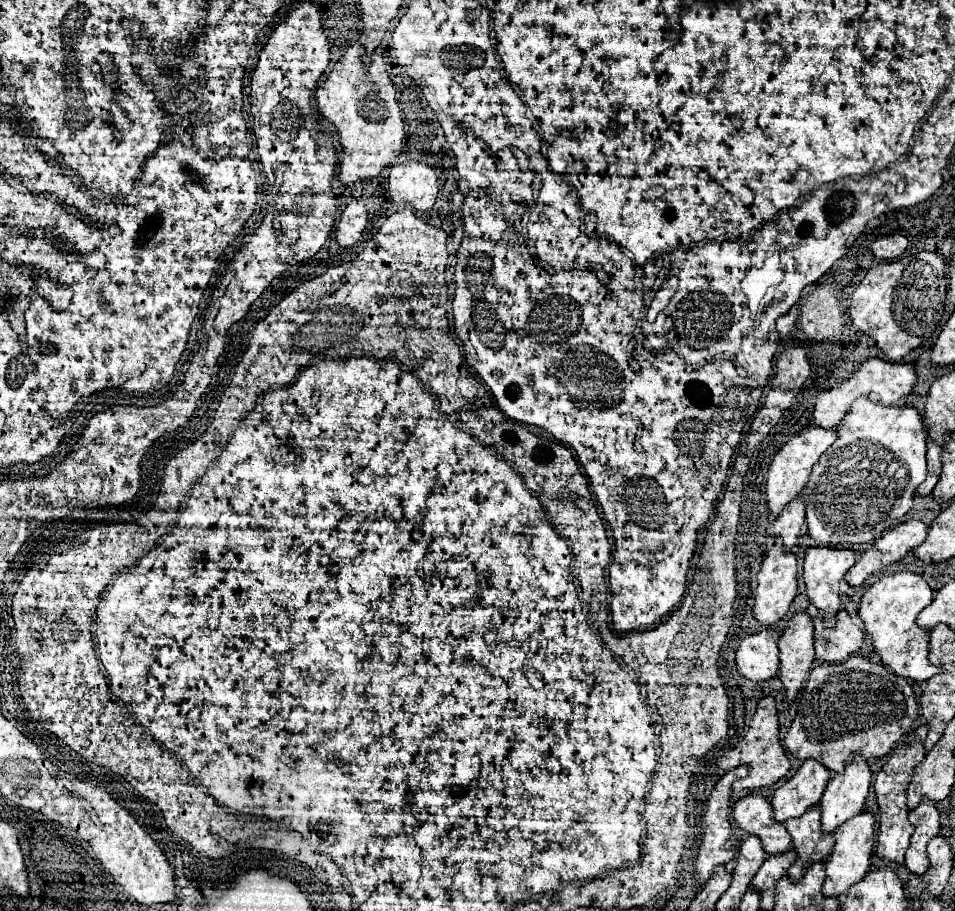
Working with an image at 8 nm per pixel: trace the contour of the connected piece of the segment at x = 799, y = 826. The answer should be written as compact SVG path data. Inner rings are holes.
M812 806L808 812L804 812L798 818L790 818L786 822L786 830L792 836L792 846L796 848L798 856L796 862L790 866L788 876L790 880L798 880L808 864L826 860L834 846L834 836L832 832L824 832L820 824L820 808Z

